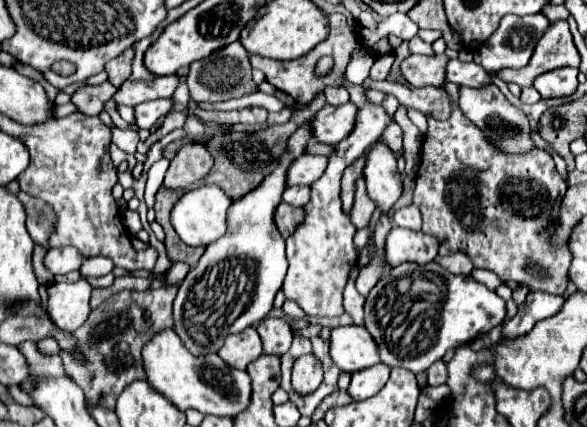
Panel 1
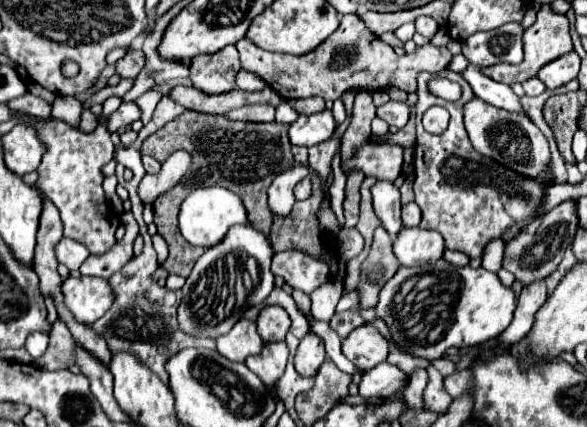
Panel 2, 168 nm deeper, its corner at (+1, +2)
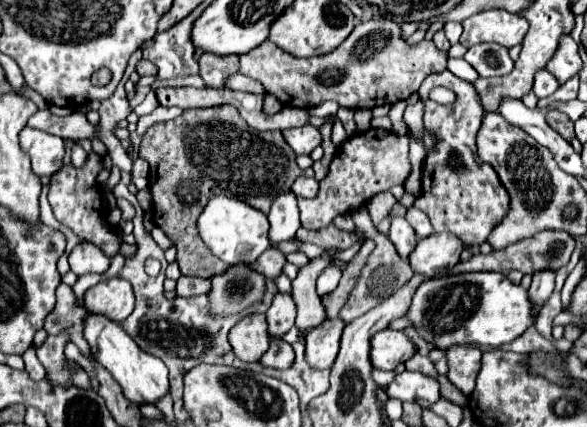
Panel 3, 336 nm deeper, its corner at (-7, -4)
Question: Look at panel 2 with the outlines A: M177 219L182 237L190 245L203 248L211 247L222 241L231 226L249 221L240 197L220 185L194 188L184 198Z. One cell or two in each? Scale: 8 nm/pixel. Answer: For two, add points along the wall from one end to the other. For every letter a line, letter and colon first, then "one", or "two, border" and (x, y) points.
A: one

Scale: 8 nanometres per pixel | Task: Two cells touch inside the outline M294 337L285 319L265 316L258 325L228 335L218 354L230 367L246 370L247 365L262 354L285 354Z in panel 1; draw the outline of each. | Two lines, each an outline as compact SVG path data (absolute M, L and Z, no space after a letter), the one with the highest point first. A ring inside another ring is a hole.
M265 316L256 325L256 330L261 338L263 354L282 356L290 349L295 337L287 321L280 317Z
M256 326L228 335L219 349L219 357L237 370L246 370L247 365L263 354L262 342Z

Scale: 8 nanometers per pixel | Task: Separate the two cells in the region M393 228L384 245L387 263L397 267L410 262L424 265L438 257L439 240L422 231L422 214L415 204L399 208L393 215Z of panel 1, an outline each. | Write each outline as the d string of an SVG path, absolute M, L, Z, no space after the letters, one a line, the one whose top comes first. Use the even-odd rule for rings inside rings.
M415 204L399 208L395 211L392 222L394 225L404 229L411 229L411 231L421 231L421 210L419 210L419 207L416 207Z
M394 225L387 235L384 250L387 263L392 268L405 262L431 263L438 257L439 246L439 240L433 235Z

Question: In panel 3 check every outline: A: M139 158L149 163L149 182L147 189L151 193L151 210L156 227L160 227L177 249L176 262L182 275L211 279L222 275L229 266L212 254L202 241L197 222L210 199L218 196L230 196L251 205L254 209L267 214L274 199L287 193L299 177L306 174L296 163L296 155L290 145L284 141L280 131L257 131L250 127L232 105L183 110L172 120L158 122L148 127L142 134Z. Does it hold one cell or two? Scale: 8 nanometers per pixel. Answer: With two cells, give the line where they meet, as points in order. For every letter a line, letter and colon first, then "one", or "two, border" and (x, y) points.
A: one

